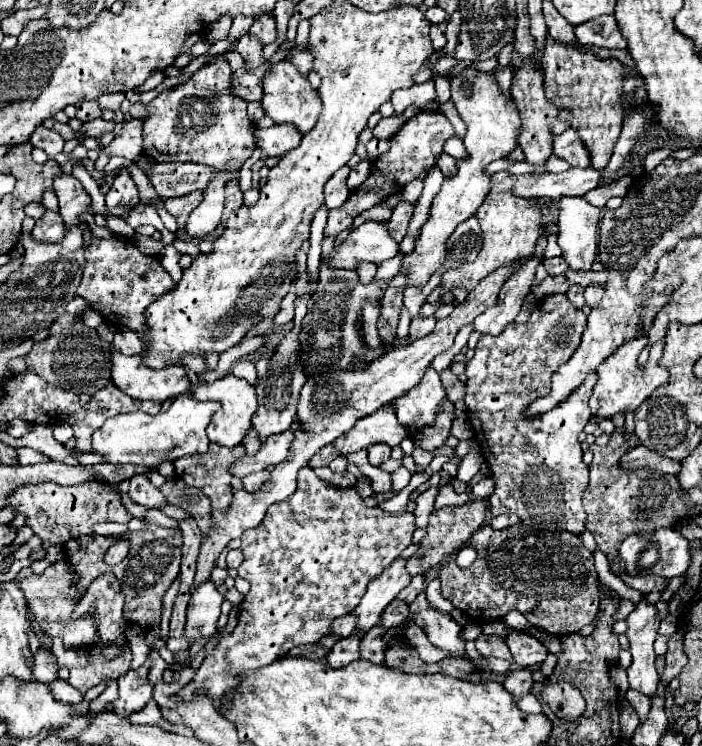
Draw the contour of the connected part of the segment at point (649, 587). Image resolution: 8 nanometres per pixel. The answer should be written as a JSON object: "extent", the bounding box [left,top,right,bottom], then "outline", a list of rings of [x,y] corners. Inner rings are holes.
{"extent":[618,572,668,594],"outline":[[[620,572],[618,576],[622,578],[624,584],[640,590],[642,594],[650,594],[652,590],[666,590],[668,588],[668,580],[662,580],[658,576],[630,576],[628,572]]]}

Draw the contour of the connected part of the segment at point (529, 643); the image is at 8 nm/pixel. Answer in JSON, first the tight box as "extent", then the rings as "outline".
{"extent":[506,630,548,668],"outline":[[[520,630],[510,632],[510,638],[506,640],[506,644],[512,652],[514,662],[520,668],[534,668],[534,666],[542,664],[548,656],[548,650],[544,648],[544,644],[538,638],[534,638],[532,634],[520,632]]]}

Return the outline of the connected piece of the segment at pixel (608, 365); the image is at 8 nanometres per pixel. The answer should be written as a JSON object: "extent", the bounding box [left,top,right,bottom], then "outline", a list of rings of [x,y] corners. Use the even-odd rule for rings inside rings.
{"extent":[590,332,668,418],"outline":[[[642,332],[638,338],[622,344],[602,366],[598,366],[598,382],[594,386],[594,394],[590,398],[590,410],[594,418],[612,418],[616,412],[632,412],[640,402],[644,402],[654,388],[658,388],[662,382],[668,380],[668,370],[658,364],[664,342],[658,342],[650,350],[650,358],[644,366],[638,366],[638,354],[646,348],[648,336]],[[638,368],[638,370],[636,370]]]}

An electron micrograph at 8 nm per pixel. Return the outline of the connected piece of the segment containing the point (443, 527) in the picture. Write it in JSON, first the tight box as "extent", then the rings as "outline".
{"extent":[408,500,488,574],"outline":[[[470,500],[462,506],[446,506],[446,508],[438,508],[430,514],[430,522],[428,522],[428,532],[424,536],[424,540],[420,542],[420,548],[416,550],[416,554],[408,560],[408,572],[414,574],[424,574],[430,568],[438,566],[440,560],[444,560],[446,556],[452,556],[456,550],[460,550],[460,546],[470,538],[470,534],[474,534],[474,530],[478,530],[484,520],[486,520],[486,510],[488,510],[488,502],[486,500]]]}

